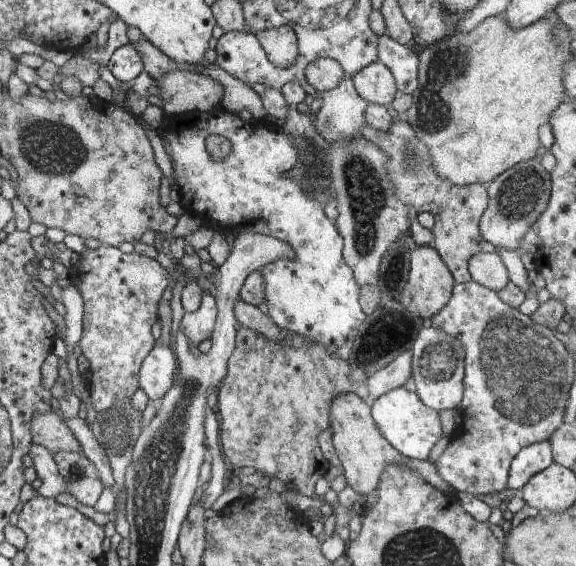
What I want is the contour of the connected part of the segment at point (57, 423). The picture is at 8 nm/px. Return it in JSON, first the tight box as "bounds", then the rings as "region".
{"bounds":[31,410,83,454],"region":[[[50,410],[35,415],[34,420],[31,421],[31,428],[34,445],[44,447],[52,454],[60,451],[83,454],[81,442],[58,412]]]}

